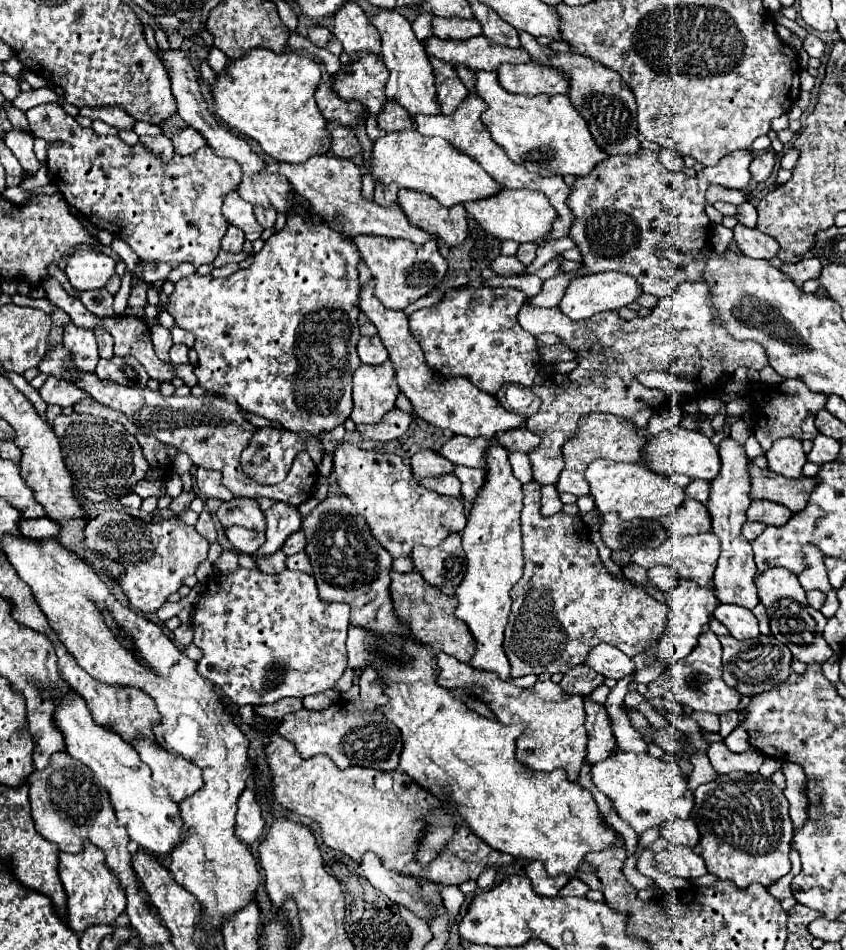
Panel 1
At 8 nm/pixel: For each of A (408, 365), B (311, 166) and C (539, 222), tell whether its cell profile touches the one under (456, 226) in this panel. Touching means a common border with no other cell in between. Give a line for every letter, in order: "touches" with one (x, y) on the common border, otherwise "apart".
A: apart
B: touches (415, 225)
C: touches (466, 210)

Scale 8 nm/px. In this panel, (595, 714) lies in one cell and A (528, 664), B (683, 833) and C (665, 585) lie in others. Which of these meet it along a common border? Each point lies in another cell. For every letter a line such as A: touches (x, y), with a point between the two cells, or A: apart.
A: apart
B: touches (606, 758)
C: apart

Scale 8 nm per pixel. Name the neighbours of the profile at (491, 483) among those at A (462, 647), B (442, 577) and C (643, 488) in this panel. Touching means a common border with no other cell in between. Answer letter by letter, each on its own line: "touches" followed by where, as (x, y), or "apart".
A: touches (467, 626)
B: touches (465, 558)
C: apart

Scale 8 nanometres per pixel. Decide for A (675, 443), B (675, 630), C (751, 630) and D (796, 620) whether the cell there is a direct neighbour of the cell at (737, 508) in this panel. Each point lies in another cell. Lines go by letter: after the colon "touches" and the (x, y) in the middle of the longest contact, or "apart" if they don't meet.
A: touches (720, 461)
B: touches (715, 594)
C: touches (736, 605)
D: touches (756, 589)

